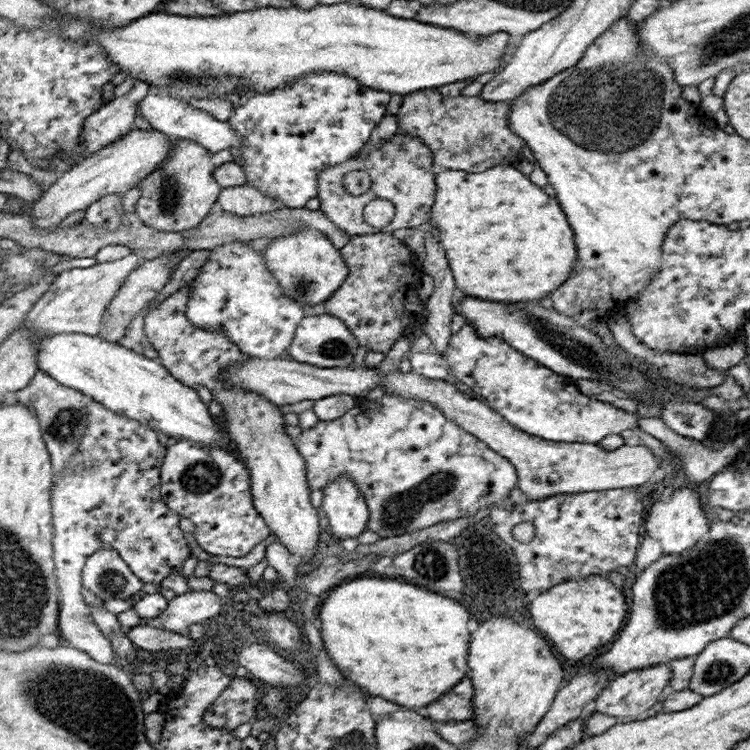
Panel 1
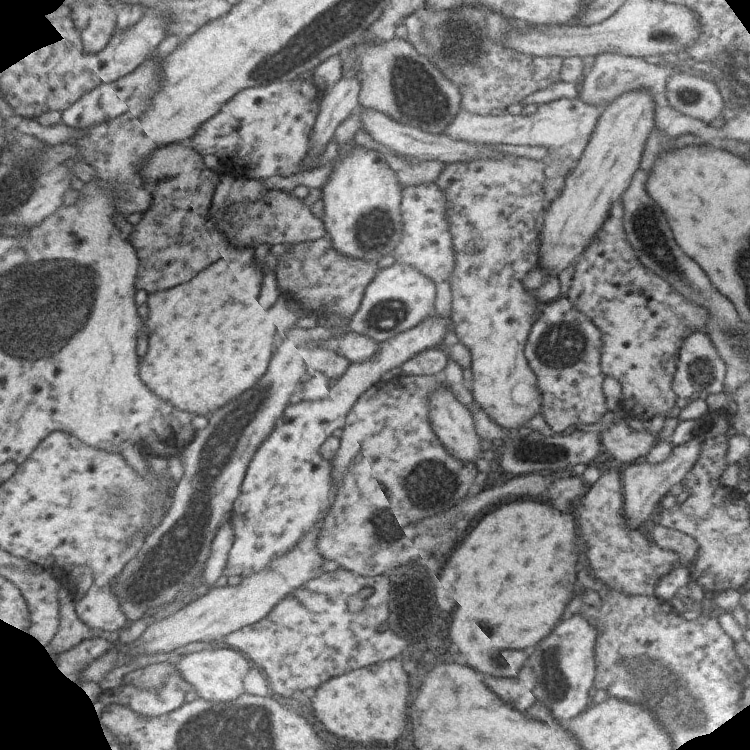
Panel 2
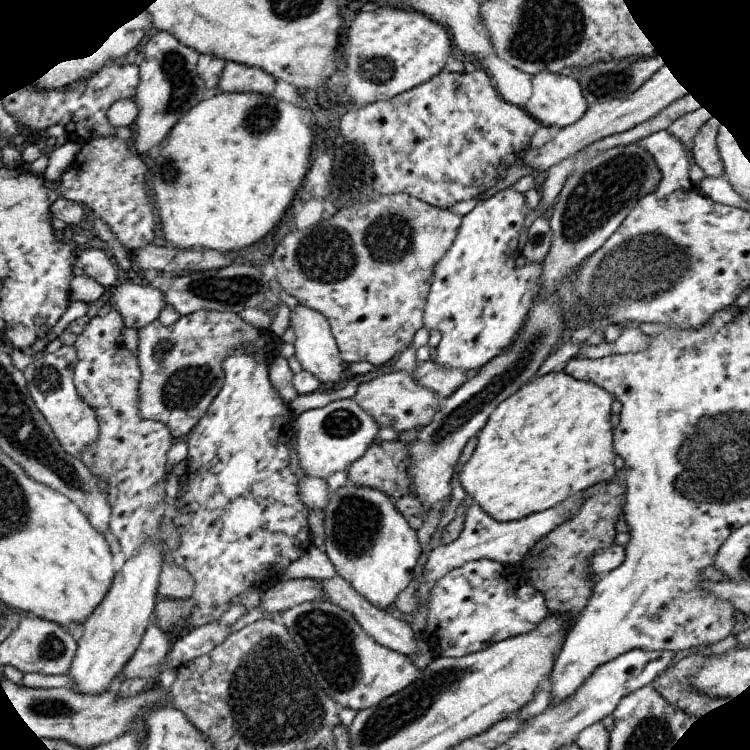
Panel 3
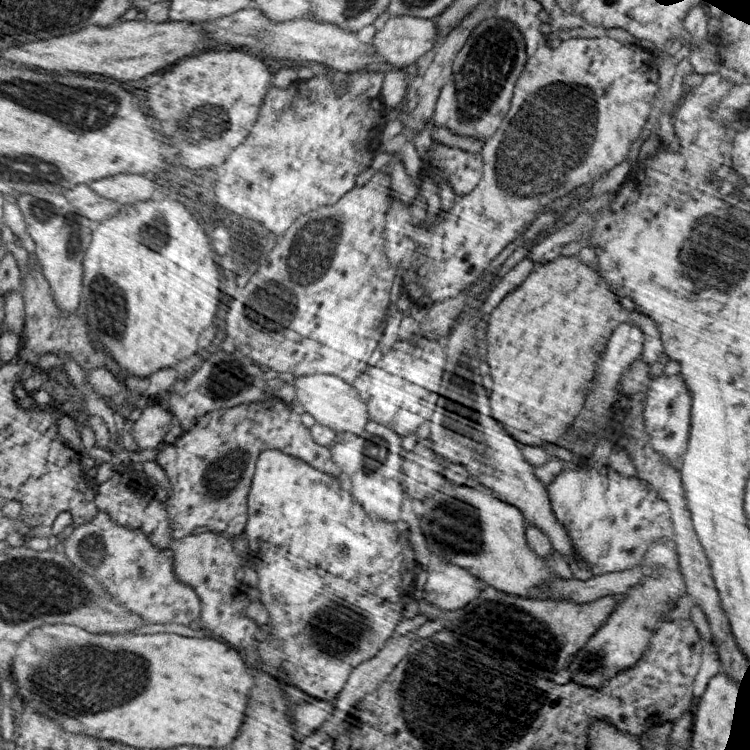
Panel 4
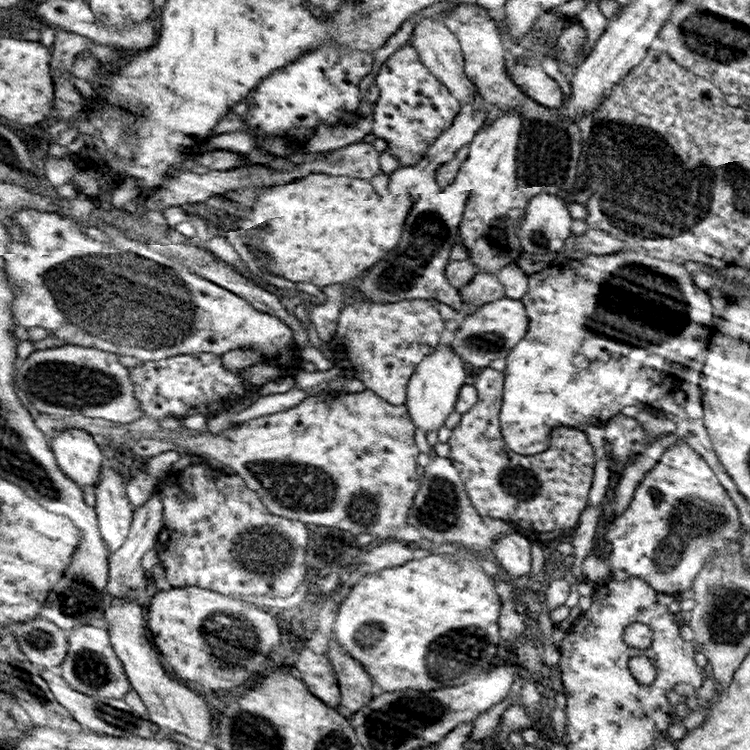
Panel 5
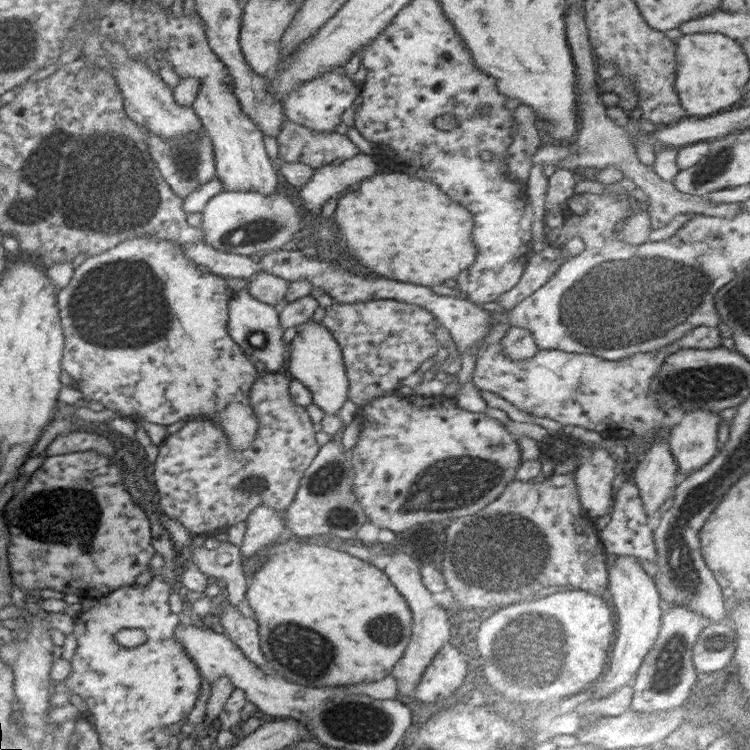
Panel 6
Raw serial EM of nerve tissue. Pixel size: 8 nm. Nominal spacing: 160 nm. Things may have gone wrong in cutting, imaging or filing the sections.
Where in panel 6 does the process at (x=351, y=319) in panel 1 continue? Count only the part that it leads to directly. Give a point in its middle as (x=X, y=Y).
(x=269, y=289)

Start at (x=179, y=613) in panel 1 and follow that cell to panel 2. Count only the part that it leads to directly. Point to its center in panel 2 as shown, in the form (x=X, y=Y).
(x=625, y=445)

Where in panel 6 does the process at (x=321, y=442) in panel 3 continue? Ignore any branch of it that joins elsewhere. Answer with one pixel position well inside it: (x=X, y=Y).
(x=253, y=326)

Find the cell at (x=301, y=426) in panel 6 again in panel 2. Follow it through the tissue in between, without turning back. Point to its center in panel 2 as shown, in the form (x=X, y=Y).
(x=564, y=349)

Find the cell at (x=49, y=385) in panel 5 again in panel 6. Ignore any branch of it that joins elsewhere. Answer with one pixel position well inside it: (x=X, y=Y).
(x=718, y=378)

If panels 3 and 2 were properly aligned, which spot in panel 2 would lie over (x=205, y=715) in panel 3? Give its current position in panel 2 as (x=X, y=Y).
(x=537, y=28)

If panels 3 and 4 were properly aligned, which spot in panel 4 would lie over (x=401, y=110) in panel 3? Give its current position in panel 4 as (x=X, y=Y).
(x=260, y=144)

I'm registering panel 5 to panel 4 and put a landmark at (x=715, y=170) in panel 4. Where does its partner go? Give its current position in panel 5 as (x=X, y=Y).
(x=43, y=134)

